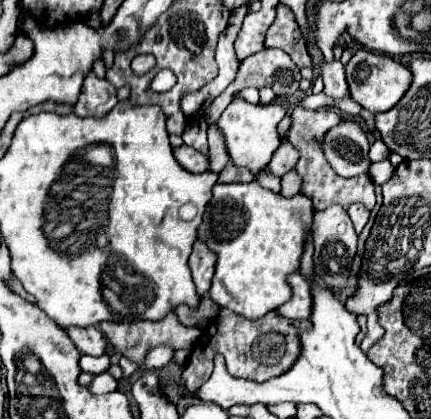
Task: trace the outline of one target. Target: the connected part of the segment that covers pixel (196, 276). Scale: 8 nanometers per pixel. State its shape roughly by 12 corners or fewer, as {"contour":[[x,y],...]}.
{"contour":[[195,243],[189,257],[193,281],[203,297],[215,273],[215,255]]}

